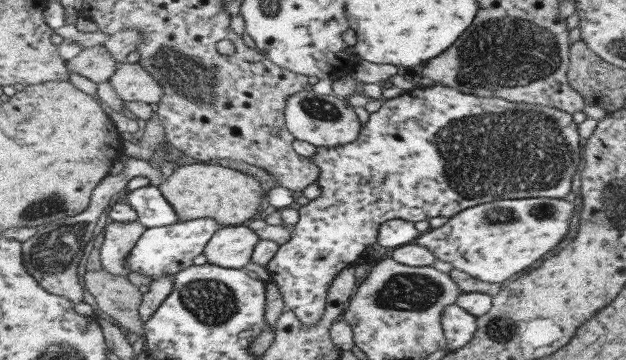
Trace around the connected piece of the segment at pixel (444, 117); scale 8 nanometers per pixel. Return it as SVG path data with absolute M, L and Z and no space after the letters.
M439 84L437 87L412 88L397 98L384 100L376 112L369 115L368 121L362 127L360 135L354 143L338 145L338 147L318 147L318 153L312 155L310 160L316 162L321 177L317 183L320 185L321 195L309 201L308 205L299 206L301 214L300 222L292 231L292 237L288 243L281 245L276 256L270 260L267 271L271 279L276 281L286 302L287 309L293 310L298 318L312 326L322 320L326 311L327 297L334 278L356 263L360 257L365 256L370 245L378 242L378 235L382 224L391 220L406 219L407 221L430 221L434 217L452 218L465 209L476 207L484 203L492 203L498 200L532 197L552 197L562 199L566 193L570 193L570 179L576 173L576 167L580 163L580 145L578 145L578 126L572 120L572 114L556 108L531 104L524 101L508 101L504 98L480 97L468 94L446 85Z

